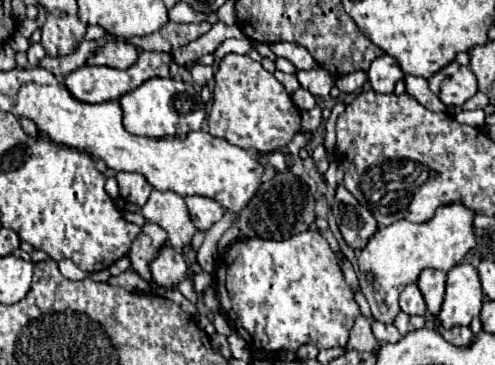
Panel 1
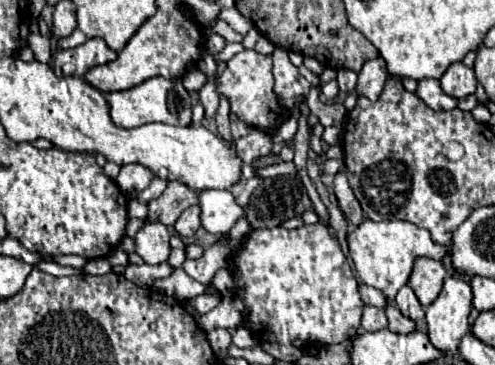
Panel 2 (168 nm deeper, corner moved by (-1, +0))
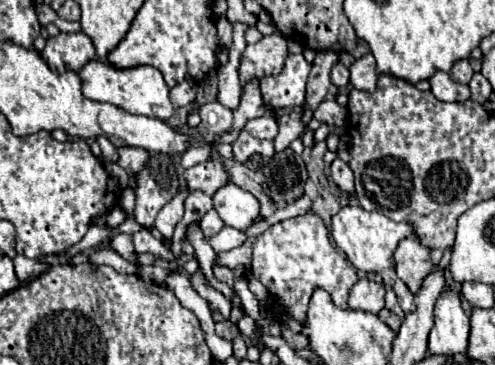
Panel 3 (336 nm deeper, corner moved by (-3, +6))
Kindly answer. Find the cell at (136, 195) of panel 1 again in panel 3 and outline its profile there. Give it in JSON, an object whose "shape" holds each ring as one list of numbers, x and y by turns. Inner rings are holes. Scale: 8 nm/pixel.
{"shape":[[126,146,126,148,118,148,118,166,124,168,128,174,136,174,144,168,144,164,148,162,148,152,142,150,142,148,132,148,132,146]]}

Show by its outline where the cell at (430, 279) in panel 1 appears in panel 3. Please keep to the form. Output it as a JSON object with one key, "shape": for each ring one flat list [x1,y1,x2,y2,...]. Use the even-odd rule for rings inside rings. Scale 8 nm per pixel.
{"shape":[[416,236,400,240,394,252,394,260,398,278,410,288,412,294,420,290,420,284,424,284,428,272,432,272,434,268,430,260,430,250,424,248,420,240,416,240]]}

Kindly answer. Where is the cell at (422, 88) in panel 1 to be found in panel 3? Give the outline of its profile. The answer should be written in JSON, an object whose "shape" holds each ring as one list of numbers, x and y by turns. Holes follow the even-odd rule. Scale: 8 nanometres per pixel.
{"shape":[[436,72,430,80,430,90,440,102,466,102,470,98,470,88,450,80,448,72]]}

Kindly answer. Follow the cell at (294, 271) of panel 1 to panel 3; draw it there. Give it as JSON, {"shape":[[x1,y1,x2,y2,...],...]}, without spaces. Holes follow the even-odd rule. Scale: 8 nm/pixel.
{"shape":[[306,214,282,220,262,232,254,242,252,272,268,288,280,316,292,316,304,326,308,300,316,288,324,288,338,308,348,308,348,288,356,284,356,268,330,240,330,232,320,216]]}

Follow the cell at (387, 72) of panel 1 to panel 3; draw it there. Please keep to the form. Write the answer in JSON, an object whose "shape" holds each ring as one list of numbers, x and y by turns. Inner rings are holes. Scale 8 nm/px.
{"shape":[[366,54,352,64,350,84,354,88,364,90,364,92,374,92,376,90,376,80,378,80,378,72,376,72,376,60,374,60,372,54]]}

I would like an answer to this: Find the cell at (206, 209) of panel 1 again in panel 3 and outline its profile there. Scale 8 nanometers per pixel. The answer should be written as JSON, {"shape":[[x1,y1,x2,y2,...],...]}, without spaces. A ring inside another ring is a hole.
{"shape":[[232,182,218,188,212,200,214,200,214,210,218,212,222,222,238,230,246,230,252,224,252,220,260,214,258,200,250,192,238,188]]}

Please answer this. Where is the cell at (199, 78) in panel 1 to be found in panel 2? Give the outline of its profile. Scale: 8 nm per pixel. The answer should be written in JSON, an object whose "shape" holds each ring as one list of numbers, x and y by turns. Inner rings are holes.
{"shape":[[206,82,204,88,200,90,200,102,204,106,204,116,206,118,214,118,216,116,216,110,218,110,218,94,214,90,214,84]]}

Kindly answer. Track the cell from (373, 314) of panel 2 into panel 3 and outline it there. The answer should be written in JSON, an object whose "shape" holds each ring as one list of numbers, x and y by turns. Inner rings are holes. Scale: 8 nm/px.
{"shape":[[360,278,348,298,348,306,352,310,362,310,362,312,372,312,378,314,384,308,384,284,376,278]]}

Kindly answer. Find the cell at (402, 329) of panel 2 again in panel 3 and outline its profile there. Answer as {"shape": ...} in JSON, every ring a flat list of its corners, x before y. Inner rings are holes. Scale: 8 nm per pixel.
{"shape":[[384,308,384,310,378,314,378,318,380,318,384,324,388,324,392,330,396,330,396,332,398,332,400,326,402,326,402,320,400,320,394,312,390,312,388,308]]}

